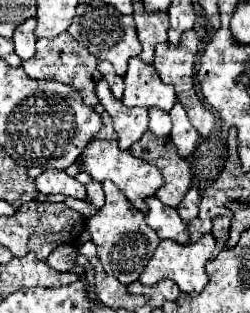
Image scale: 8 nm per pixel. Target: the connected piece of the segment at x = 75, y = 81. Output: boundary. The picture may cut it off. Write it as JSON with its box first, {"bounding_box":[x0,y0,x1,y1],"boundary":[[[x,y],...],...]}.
{"bounding_box":[23,31,101,107],"boundary":[[[65,31],[57,39],[39,39],[37,41],[37,53],[35,53],[35,57],[31,57],[29,61],[25,61],[23,69],[33,79],[45,79],[45,81],[53,79],[53,81],[61,81],[61,83],[67,83],[67,85],[75,87],[81,93],[85,105],[95,107],[99,103],[99,99],[95,95],[95,85],[101,79],[101,73],[97,71],[97,63],[99,63],[99,59],[95,55],[91,55],[81,43],[77,43]]]}

